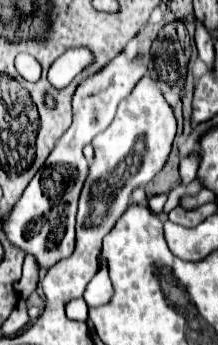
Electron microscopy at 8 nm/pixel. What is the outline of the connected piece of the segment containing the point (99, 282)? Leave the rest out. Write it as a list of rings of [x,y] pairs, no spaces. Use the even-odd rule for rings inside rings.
[[[101,268],[95,274],[95,278],[87,284],[83,298],[89,308],[97,308],[97,306],[103,306],[107,300],[111,300],[111,296],[113,296],[113,284],[109,278],[109,272],[107,268]]]

